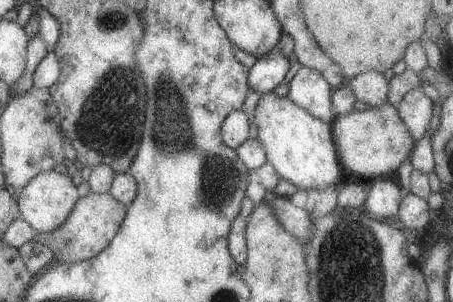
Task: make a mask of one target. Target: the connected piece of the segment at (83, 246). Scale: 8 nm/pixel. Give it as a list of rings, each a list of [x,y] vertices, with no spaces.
[[[89,191],[75,201],[62,225],[49,232],[37,232],[34,240],[44,244],[53,253],[56,262],[71,264],[84,261],[100,253],[111,242],[124,219],[125,210],[126,207],[109,193],[95,194]]]

